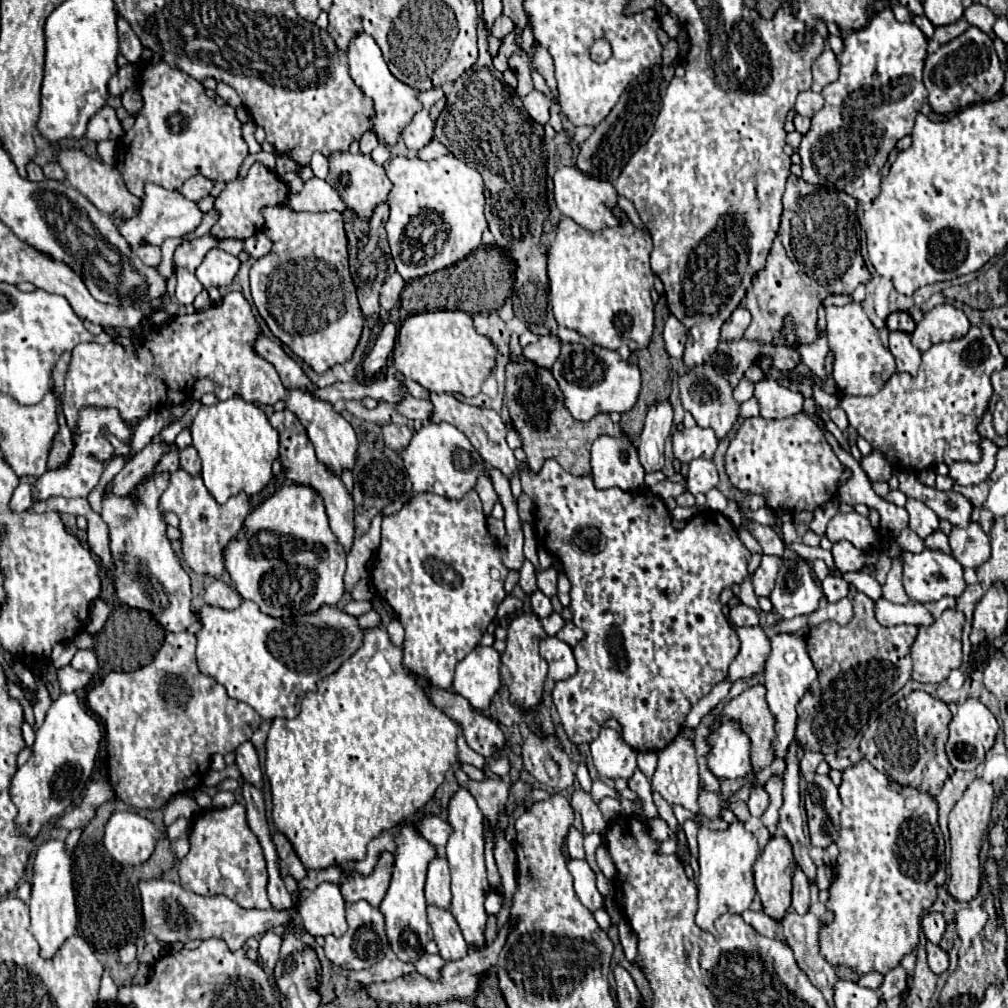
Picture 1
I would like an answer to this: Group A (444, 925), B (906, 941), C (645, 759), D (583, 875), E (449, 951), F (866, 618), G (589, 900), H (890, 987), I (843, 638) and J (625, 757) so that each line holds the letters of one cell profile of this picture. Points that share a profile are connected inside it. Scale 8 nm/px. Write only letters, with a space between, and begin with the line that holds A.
A E
B
C
D G
F I
H
J

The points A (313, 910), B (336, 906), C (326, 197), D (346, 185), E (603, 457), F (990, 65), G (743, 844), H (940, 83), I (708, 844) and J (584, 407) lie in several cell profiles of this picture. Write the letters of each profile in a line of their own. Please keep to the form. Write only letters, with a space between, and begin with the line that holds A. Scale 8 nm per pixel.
A B
C
D
E
F H
G I
J

